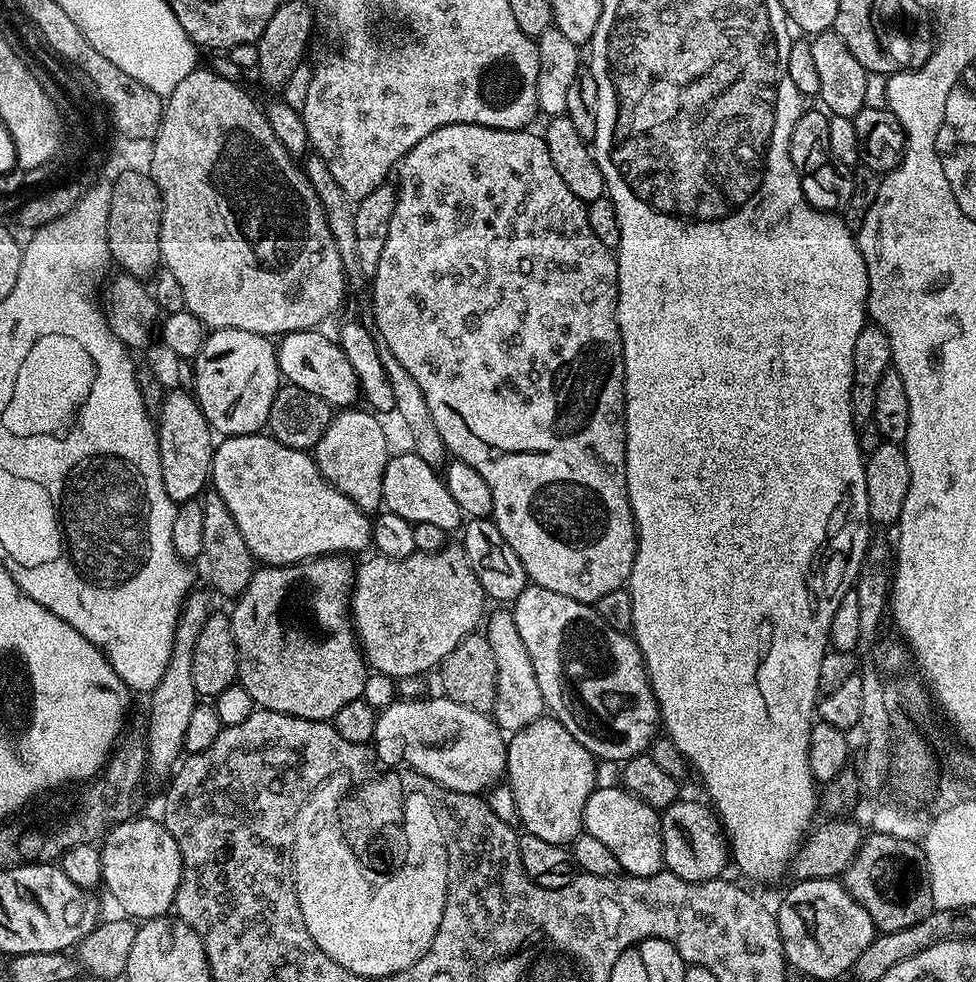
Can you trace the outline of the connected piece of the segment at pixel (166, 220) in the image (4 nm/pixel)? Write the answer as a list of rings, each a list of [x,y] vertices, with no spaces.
[[[197,66],[190,74],[186,74],[186,78],[182,78],[182,82],[178,82],[178,86],[170,94],[164,117],[160,119],[160,129],[151,141],[150,175],[156,180],[161,202],[160,259],[166,271],[178,278],[178,286],[182,286],[185,309],[193,312],[205,329],[241,328],[269,338],[279,338],[286,332],[316,330],[321,327],[323,320],[330,319],[344,304],[344,291],[347,290],[349,281],[346,279],[342,258],[335,248],[326,214],[308,181],[305,169],[298,163],[297,157],[291,156],[286,146],[282,146],[278,134],[274,134],[265,109],[256,108],[251,94],[243,92],[240,86],[235,80],[220,77],[211,67]]]

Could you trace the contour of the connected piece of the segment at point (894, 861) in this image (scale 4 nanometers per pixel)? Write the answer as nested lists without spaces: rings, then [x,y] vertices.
[[[875,831],[865,835],[854,862],[843,874],[842,883],[847,892],[870,914],[879,933],[894,933],[897,930],[904,930],[909,926],[914,926],[915,923],[935,911],[925,854],[921,845],[913,840],[900,839]]]

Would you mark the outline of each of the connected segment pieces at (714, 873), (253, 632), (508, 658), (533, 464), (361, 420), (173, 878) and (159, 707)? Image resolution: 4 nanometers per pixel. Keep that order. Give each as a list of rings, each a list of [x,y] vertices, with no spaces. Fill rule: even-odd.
[[[678,798],[660,812],[664,868],[686,882],[705,884],[707,880],[717,879],[723,873],[720,871],[730,864],[728,838],[719,816],[707,803],[684,799]]]
[[[333,554],[331,556],[318,556],[314,560],[306,560],[302,564],[295,566],[260,566],[255,569],[253,577],[250,578],[249,585],[246,586],[243,593],[235,597],[236,604],[230,609],[232,617],[232,629],[234,630],[234,642],[236,643],[236,653],[240,659],[240,671],[238,673],[238,683],[250,694],[253,705],[270,712],[281,712],[287,716],[297,716],[303,720],[322,720],[331,721],[342,710],[342,706],[353,704],[355,700],[361,699],[365,694],[364,687],[368,684],[370,669],[364,659],[364,654],[360,650],[360,645],[356,639],[356,633],[353,629],[350,619],[350,597],[352,594],[352,585],[356,582],[355,563],[351,564],[349,557],[344,554]],[[287,608],[297,608],[310,623],[316,627],[316,633],[311,636],[304,628],[299,628],[296,624],[288,624],[284,617],[284,611]]]
[[[511,611],[496,612],[487,617],[486,635],[490,650],[494,652],[496,667],[496,701],[491,715],[501,732],[511,734],[530,726],[530,722],[539,720],[546,709],[542,690],[538,690],[538,678],[534,678],[534,666],[530,662],[530,654],[526,654],[526,646],[518,635],[518,626],[514,622]]]
[[[451,124],[442,126],[418,146],[414,146],[405,154],[404,159],[398,165],[400,181],[395,181],[396,201],[394,202],[394,212],[390,218],[388,227],[388,237],[386,246],[382,246],[381,260],[378,262],[377,272],[371,277],[372,284],[372,316],[376,319],[374,328],[376,332],[381,332],[386,343],[390,346],[390,351],[398,362],[410,372],[410,377],[414,378],[422,395],[429,407],[430,415],[434,424],[438,428],[442,442],[447,448],[447,455],[455,458],[459,463],[470,466],[486,481],[486,486],[490,486],[490,498],[492,499],[491,519],[498,526],[502,538],[518,554],[518,562],[522,562],[524,575],[529,581],[546,590],[554,590],[554,594],[566,594],[566,598],[574,598],[583,604],[595,605],[598,598],[610,594],[610,590],[618,590],[625,587],[628,577],[632,574],[632,563],[636,557],[636,521],[632,519],[632,507],[628,497],[628,487],[626,486],[626,442],[624,441],[624,359],[620,349],[620,331],[616,325],[616,299],[618,298],[618,266],[613,249],[602,246],[598,238],[594,238],[594,230],[590,230],[588,221],[588,210],[585,201],[579,200],[576,195],[558,178],[558,170],[554,170],[554,162],[550,158],[550,150],[546,146],[543,135],[532,133],[532,130],[498,130],[497,128],[487,128],[477,124]]]
[[[353,406],[333,415],[330,426],[326,426],[326,434],[322,434],[316,443],[314,459],[322,478],[331,488],[336,488],[364,512],[372,514],[382,504],[382,474],[388,465],[390,451],[388,436],[376,421],[379,419],[371,411],[359,412],[358,409]]]
[[[159,819],[123,820],[107,829],[99,849],[103,887],[108,887],[109,894],[116,899],[121,908],[119,911],[125,917],[143,922],[173,911],[182,874],[182,858],[178,842],[174,842]]]
[[[199,590],[189,592],[188,597],[184,599],[184,604],[180,607],[180,617],[168,669],[166,674],[162,674],[162,682],[158,682],[156,689],[150,693],[152,709],[148,712],[146,743],[148,746],[147,771],[151,775],[153,772],[156,776],[166,775],[167,777],[177,767],[184,752],[186,726],[190,723],[190,714],[194,714],[194,706],[198,703],[192,677],[192,655],[194,646],[198,642],[198,634],[202,634],[202,626],[206,626],[206,618],[212,615],[213,611],[214,605],[211,598]]]

